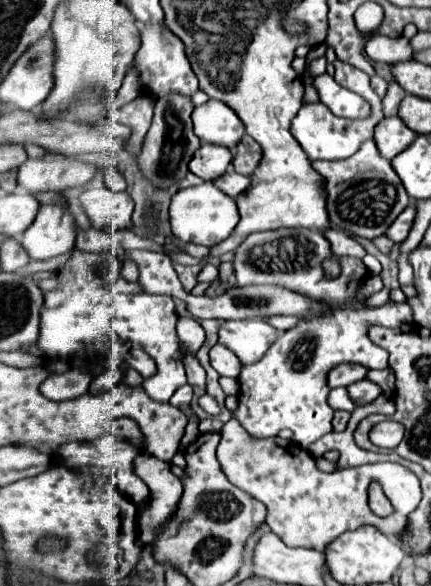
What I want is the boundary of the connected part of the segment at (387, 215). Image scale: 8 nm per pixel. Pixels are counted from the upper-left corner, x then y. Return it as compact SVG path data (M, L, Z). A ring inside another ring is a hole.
M366 140L360 150L346 158L334 162L312 162L314 170L326 178L328 192L328 216L332 226L342 228L354 236L378 238L384 236L396 216L410 204L410 196L402 188L398 174L394 172L390 160L386 160L374 140Z

